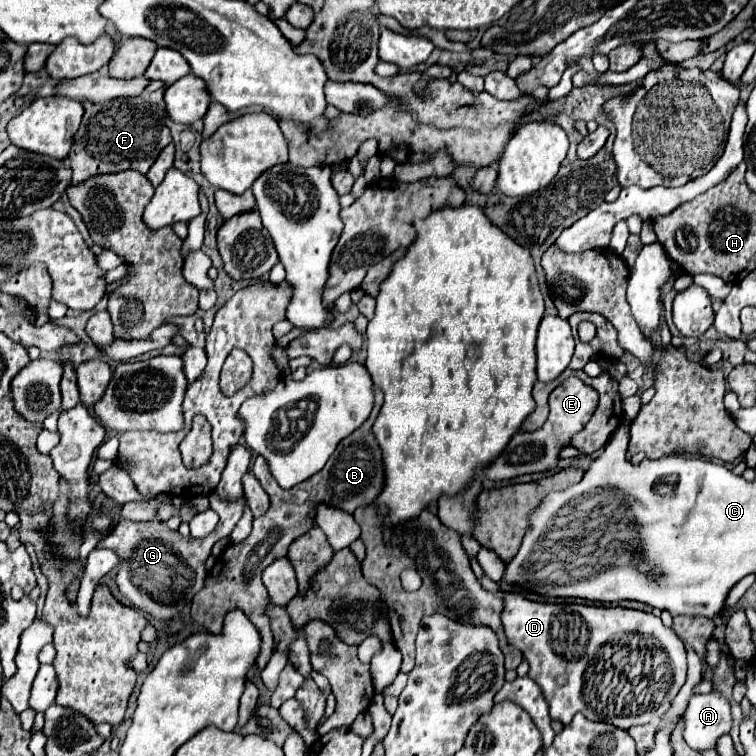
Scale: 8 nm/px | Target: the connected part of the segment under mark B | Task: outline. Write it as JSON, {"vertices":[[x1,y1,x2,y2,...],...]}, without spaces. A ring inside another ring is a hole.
{"vertices":[[375,387,375,405,373,405,369,419,359,429,355,429,349,437,345,437,345,441,341,441,341,445,337,447,337,451,333,453,329,463,319,473,309,477,309,481,295,485,293,489,279,489,279,485,277,485,277,481,273,481,273,475,269,473,269,467,265,465,265,461,261,461,261,457,255,457,251,471,261,481,263,489,267,489,273,505,269,507,269,511,263,517,257,517,253,521,253,531,245,541,227,545,225,551,217,557,215,567,205,577,203,589,193,597,191,617,195,619,195,623,209,627,211,633,219,633,225,613,235,607,243,609,263,635,263,649,261,649,261,655,257,657,259,669,263,669,267,665,267,661,273,653,273,647,275,647,273,635,269,629,269,617,265,615,267,589,261,581,261,571,265,569,265,565,287,555,291,541,297,539,299,535,307,533,313,527,315,507,319,503,327,503,331,507,339,507,347,513,353,513,357,507,371,505,375,501,375,497,379,495,381,485,383,485,383,463,381,463,381,449,371,435,371,425,379,413,381,405,383,405,383,393,379,387],[217,583,227,583,225,591,221,587,221,593,217,593],[231,591,237,593,235,599,231,599]]}

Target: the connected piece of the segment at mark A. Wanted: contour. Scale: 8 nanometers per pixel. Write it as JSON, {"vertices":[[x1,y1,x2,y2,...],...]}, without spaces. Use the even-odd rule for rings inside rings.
{"vertices":[[719,693,695,695,691,697,685,711,685,731,683,737,689,747,697,751,713,749,717,737,729,733,731,713,729,701]]}

